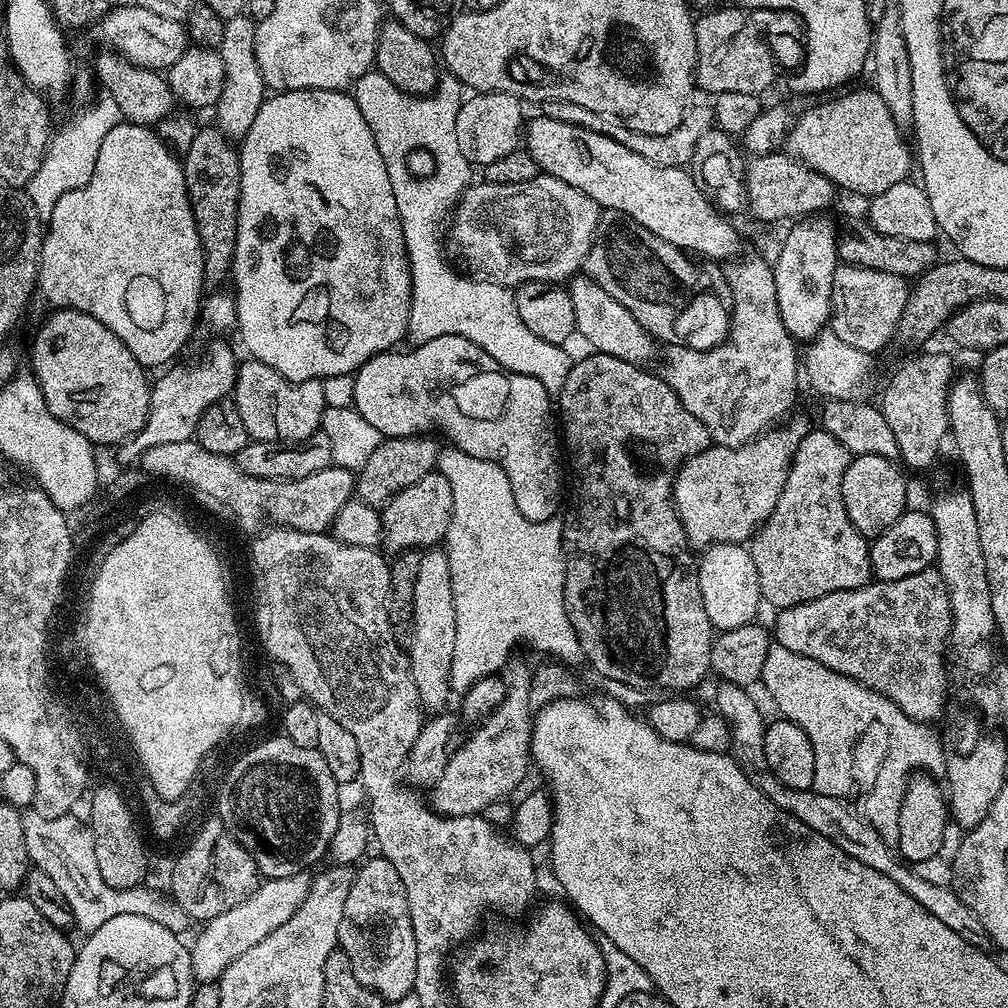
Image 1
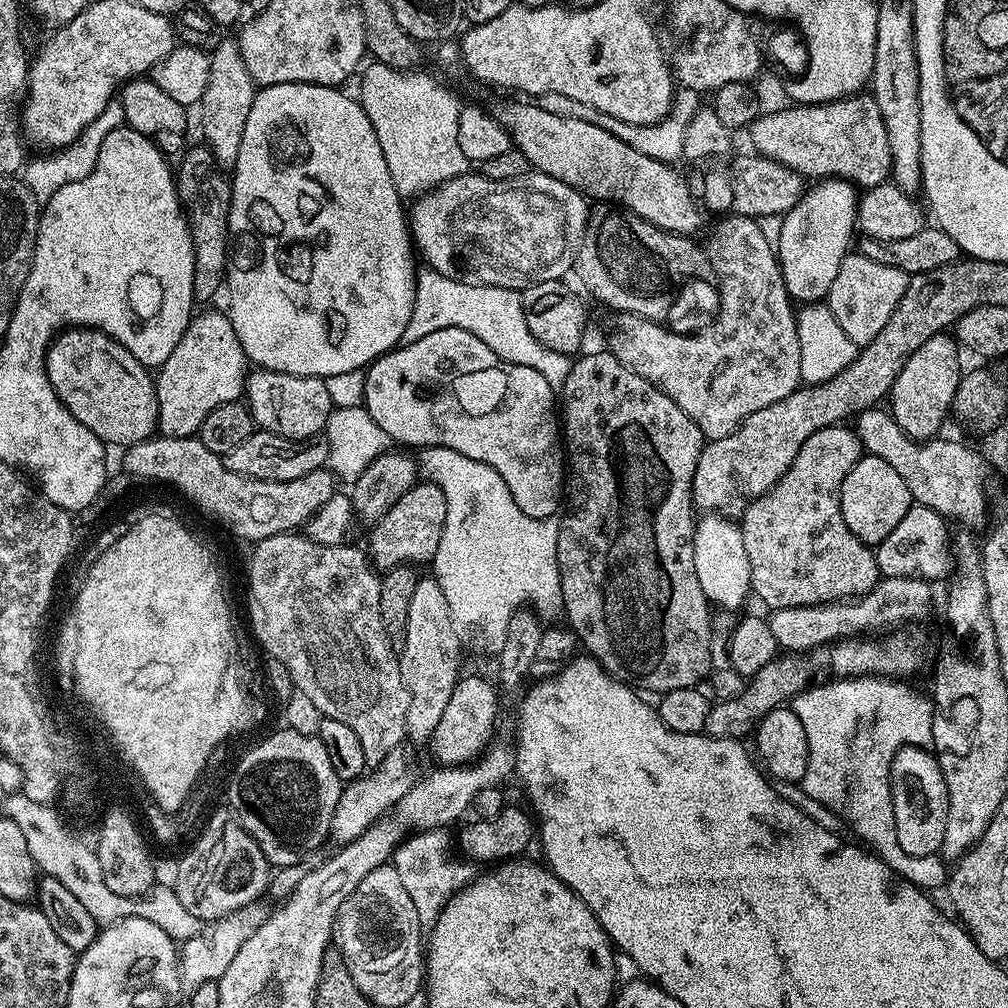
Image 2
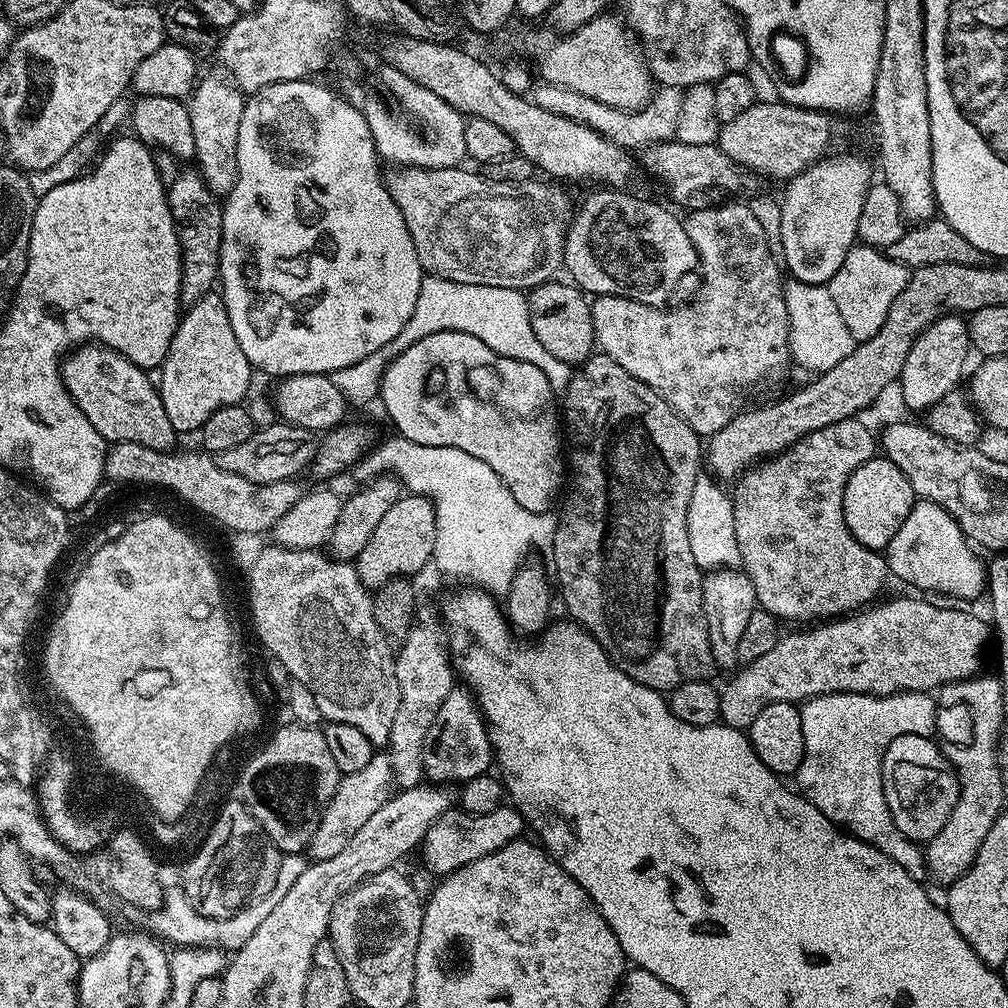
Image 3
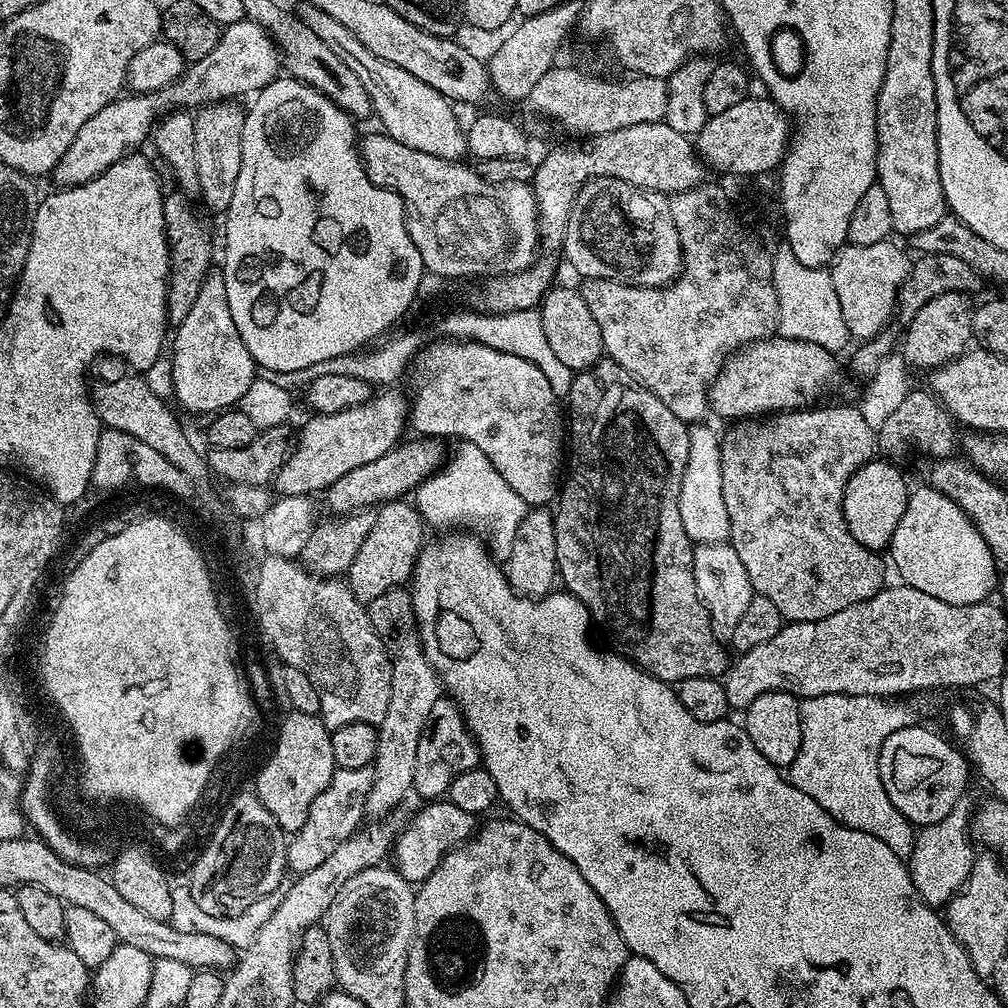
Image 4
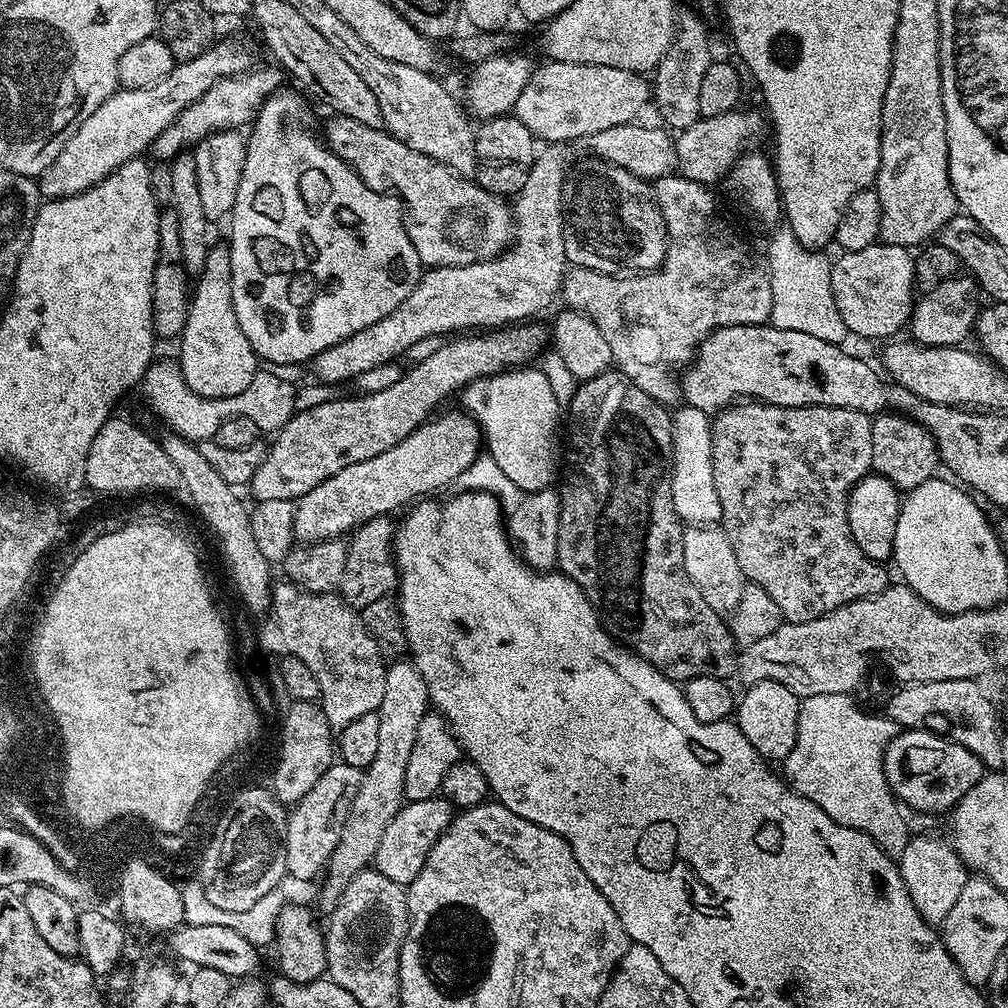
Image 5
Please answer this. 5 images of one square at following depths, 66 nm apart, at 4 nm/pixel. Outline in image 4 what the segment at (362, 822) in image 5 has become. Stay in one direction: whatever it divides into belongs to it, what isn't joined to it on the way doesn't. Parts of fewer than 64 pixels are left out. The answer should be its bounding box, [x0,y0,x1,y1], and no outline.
[365,643,442,818]

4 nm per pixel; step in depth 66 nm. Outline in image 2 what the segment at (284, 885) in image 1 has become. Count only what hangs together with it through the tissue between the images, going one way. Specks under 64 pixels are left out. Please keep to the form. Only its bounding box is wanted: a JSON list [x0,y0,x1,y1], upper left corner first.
[179,902,266,994]

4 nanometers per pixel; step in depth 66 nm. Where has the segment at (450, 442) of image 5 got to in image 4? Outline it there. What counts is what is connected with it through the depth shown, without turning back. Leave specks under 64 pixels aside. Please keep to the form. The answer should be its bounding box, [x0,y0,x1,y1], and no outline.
[326,439,446,513]

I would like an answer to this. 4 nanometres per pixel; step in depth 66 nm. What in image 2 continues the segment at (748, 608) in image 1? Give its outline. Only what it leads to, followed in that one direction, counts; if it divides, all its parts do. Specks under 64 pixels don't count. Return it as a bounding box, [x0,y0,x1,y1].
[692,514,752,608]

